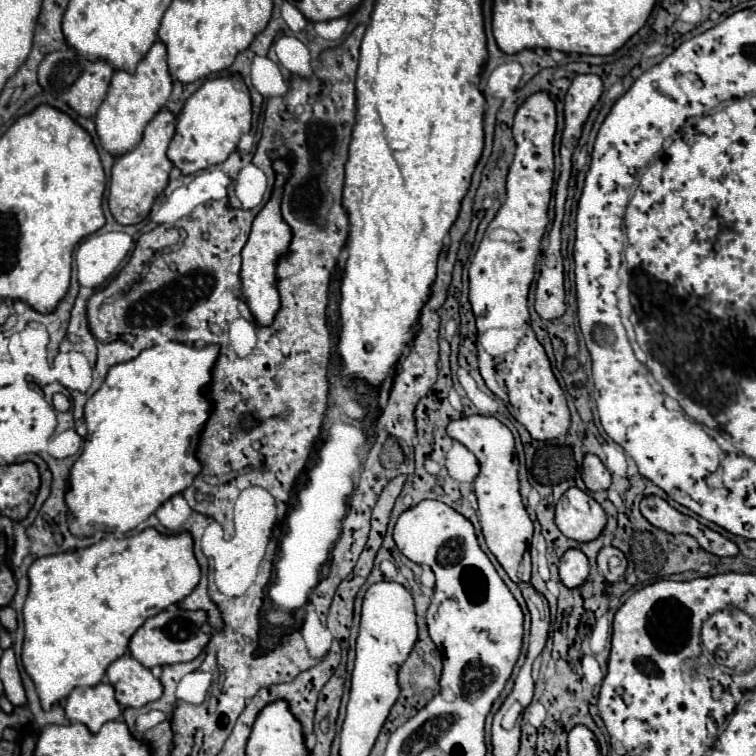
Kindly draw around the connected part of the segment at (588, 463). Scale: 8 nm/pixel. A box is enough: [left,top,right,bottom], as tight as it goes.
[582,454,610,492]

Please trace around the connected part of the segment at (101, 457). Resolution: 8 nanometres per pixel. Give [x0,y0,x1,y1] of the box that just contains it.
[66,342,218,536]

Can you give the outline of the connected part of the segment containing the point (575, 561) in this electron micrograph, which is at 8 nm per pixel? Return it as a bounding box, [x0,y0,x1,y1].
[558,548,588,588]

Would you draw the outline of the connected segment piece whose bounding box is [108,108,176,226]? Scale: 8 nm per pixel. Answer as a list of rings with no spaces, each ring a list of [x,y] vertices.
[[[162,108],[146,124],[142,142],[132,152],[116,158],[116,164],[112,166],[108,204],[110,204],[112,216],[118,224],[126,226],[126,224],[142,222],[150,214],[154,200],[164,192],[164,188],[168,184],[170,170],[172,170],[172,162],[166,158],[166,150],[174,136],[174,128],[176,128],[174,124],[176,124],[176,116],[170,110]]]

